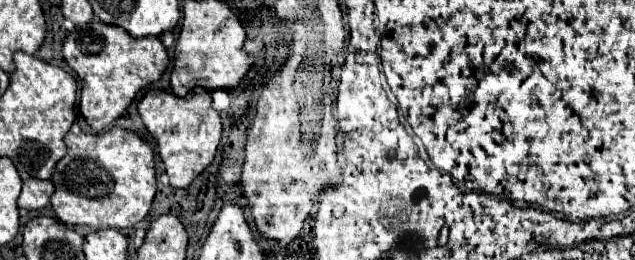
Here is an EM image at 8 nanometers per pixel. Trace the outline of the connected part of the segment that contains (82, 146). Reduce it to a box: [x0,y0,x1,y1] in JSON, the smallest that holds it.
[50,128,156,230]

